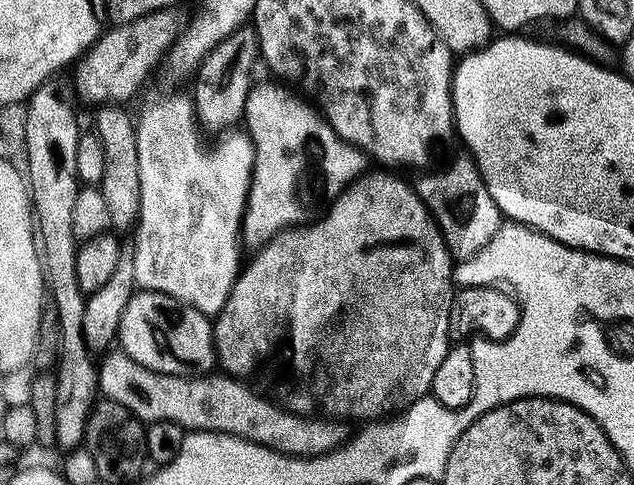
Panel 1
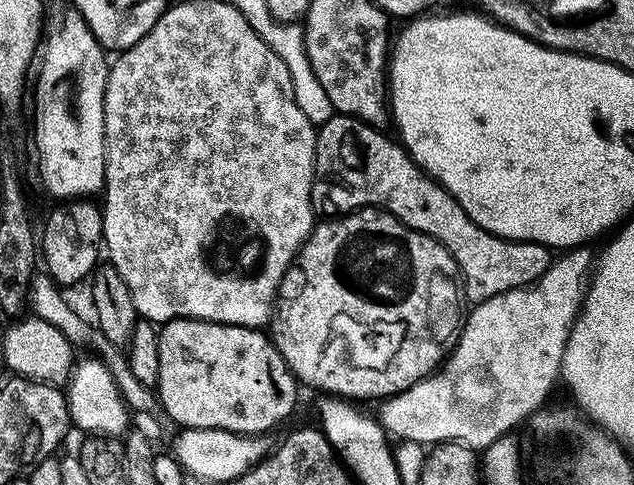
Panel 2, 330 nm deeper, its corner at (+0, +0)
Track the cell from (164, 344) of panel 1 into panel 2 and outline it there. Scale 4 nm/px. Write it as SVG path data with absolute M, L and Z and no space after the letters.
M178 318L177 320L167 320L158 328L158 389L159 407L165 412L174 423L180 424L181 429L186 428L217 428L234 432L237 436L259 436L271 433L271 428L275 424L280 424L296 408L296 388L298 381L288 369L288 364L282 358L282 354L277 350L272 342L271 335L254 328L243 328L237 324L215 324L209 320L191 320L190 318Z

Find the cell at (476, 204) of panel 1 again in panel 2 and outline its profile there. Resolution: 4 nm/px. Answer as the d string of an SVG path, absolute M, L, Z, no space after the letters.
M335 114L319 125L316 133L316 176L312 179L312 206L321 217L335 218L361 208L379 208L389 212L406 226L434 238L444 246L454 258L459 275L464 275L462 292L467 299L469 296L472 302L489 300L515 288L526 288L539 280L554 259L549 249L542 244L532 244L528 240L508 240L504 236L495 236L494 233L478 226L478 222L474 222L470 214L462 210L459 202L436 179L423 172L412 161L411 154L405 150L403 144L391 135L384 135L388 134L354 116Z

